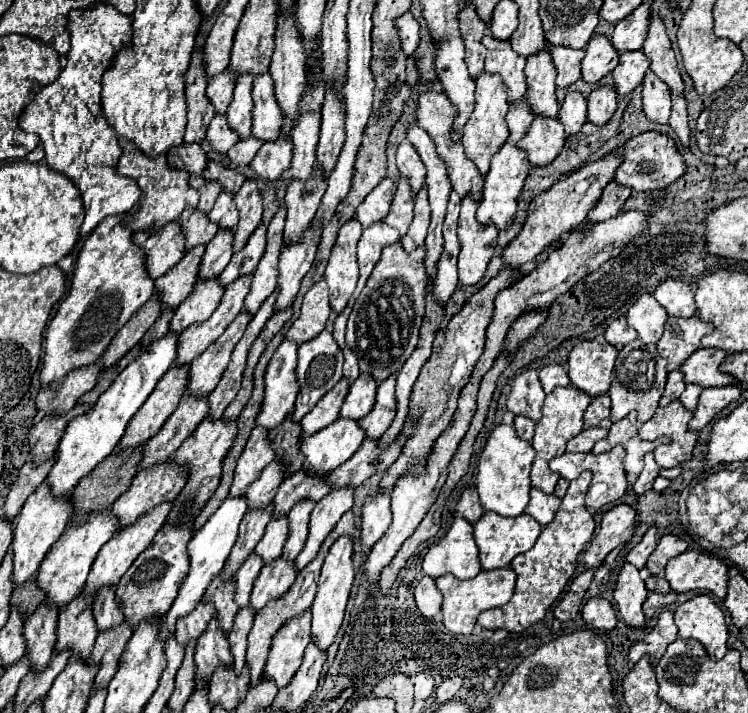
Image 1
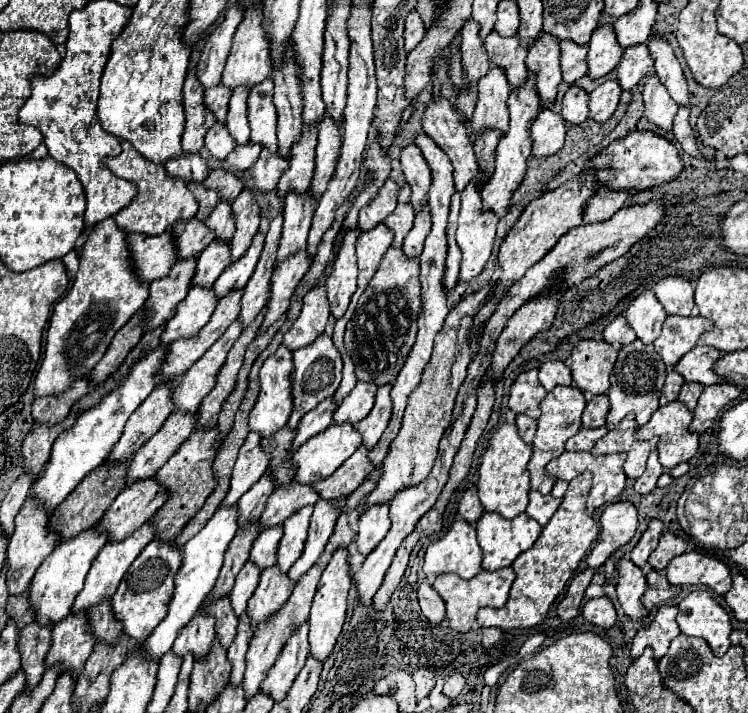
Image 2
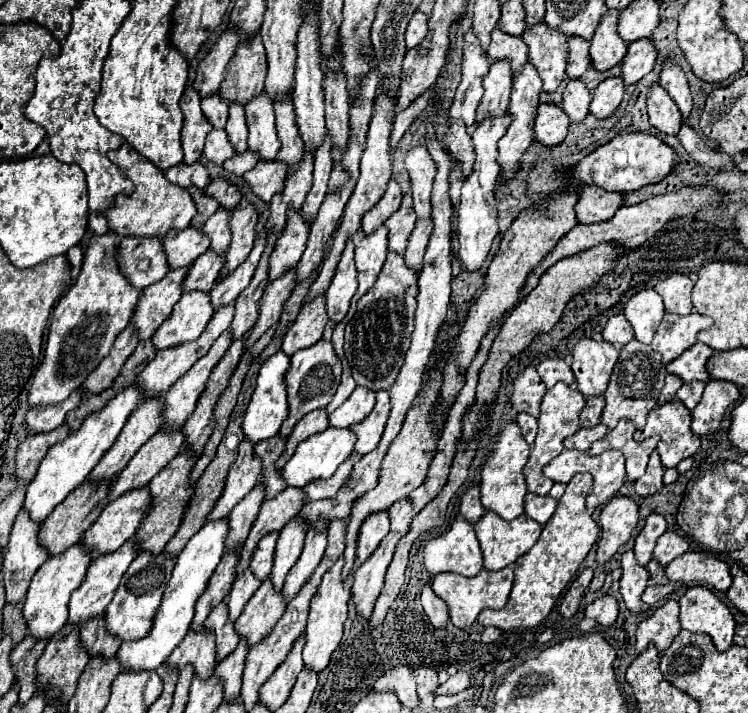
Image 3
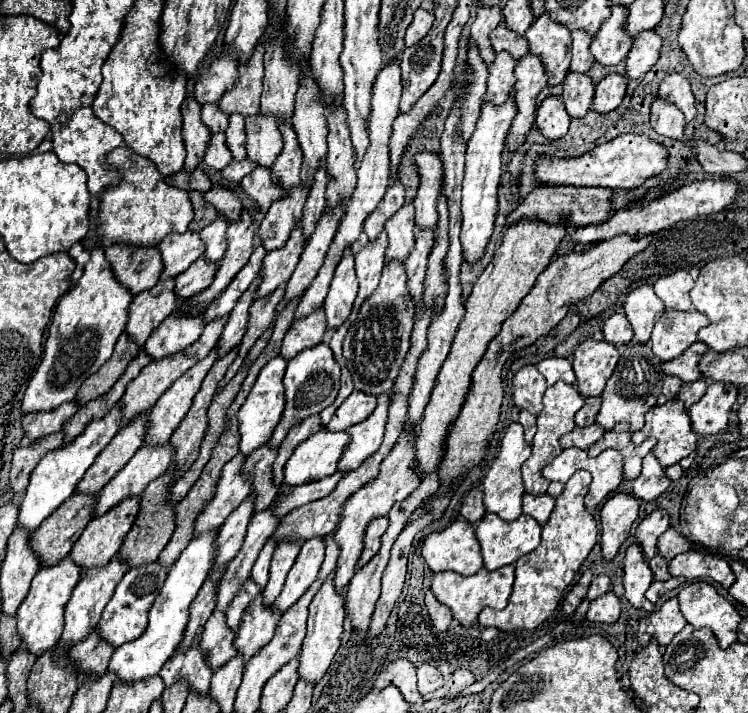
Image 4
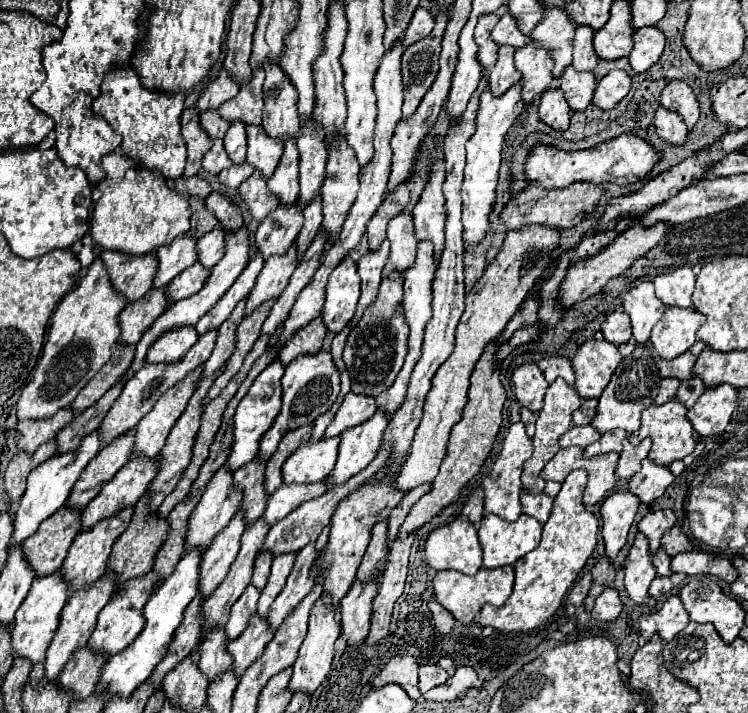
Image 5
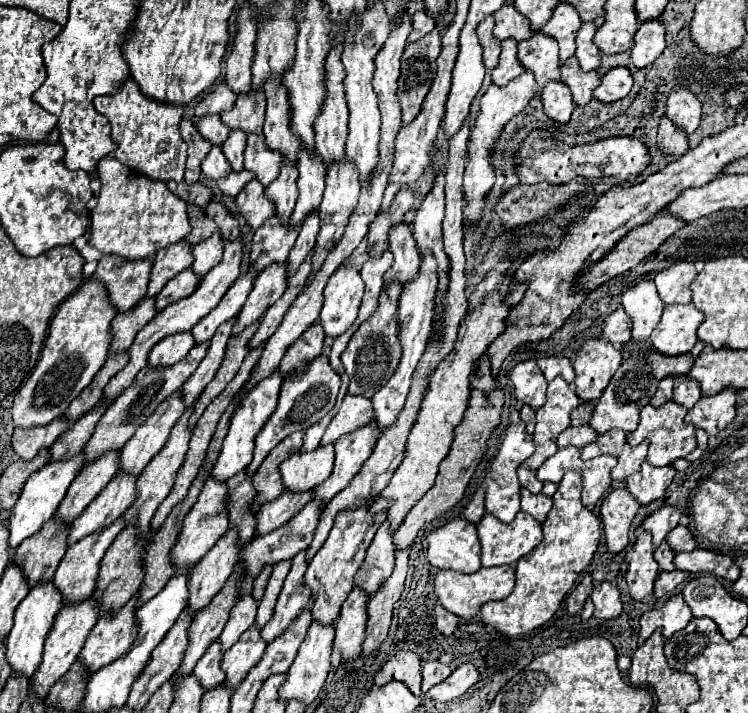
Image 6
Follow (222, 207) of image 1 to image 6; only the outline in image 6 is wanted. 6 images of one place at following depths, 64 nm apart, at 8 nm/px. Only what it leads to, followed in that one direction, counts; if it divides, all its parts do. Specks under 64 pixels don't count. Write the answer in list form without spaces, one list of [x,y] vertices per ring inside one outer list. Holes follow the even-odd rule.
[[[214,232],[214,236],[210,236],[208,240],[202,240],[200,244],[194,246],[194,264],[192,270],[200,276],[204,276],[206,272],[210,272],[220,260],[222,260],[222,236],[220,232]]]

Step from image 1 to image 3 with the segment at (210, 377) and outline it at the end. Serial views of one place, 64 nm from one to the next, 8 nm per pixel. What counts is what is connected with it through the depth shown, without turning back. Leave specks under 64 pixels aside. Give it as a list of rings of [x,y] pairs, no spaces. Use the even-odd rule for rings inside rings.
[[[224,332],[208,350],[206,356],[202,356],[166,394],[164,394],[164,426],[166,428],[178,428],[188,420],[192,414],[192,408],[196,408],[196,400],[200,398],[200,392],[206,388],[208,376],[212,368],[220,362],[228,346],[232,344],[232,332]]]

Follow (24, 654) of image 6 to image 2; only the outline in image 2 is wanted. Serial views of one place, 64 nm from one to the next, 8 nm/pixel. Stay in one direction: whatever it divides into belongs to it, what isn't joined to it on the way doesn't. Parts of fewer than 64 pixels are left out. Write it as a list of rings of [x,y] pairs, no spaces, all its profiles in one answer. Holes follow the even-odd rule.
[[[98,526],[86,528],[80,534],[58,542],[58,546],[46,556],[46,560],[40,564],[32,578],[30,602],[36,610],[36,622],[40,622],[42,626],[56,624],[70,614],[72,600],[76,598],[76,592],[80,592],[80,588],[84,586],[84,578],[88,574],[88,568],[92,566],[92,560],[96,558],[96,552],[100,552],[106,542],[108,534],[98,530]]]

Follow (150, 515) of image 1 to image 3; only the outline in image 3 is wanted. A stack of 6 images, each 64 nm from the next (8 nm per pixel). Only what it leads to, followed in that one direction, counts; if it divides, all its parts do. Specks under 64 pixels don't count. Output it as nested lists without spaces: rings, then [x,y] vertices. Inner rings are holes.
[[[130,538],[124,546],[120,546],[116,552],[108,552],[108,554],[100,554],[92,560],[92,564],[88,566],[88,572],[86,572],[86,578],[82,582],[82,586],[72,594],[70,598],[70,618],[68,622],[70,624],[84,624],[86,620],[98,616],[104,612],[104,608],[110,604],[118,584],[120,584],[120,578],[124,576],[124,572],[128,570],[128,566],[132,564],[132,560],[138,556],[138,540],[136,538]]]

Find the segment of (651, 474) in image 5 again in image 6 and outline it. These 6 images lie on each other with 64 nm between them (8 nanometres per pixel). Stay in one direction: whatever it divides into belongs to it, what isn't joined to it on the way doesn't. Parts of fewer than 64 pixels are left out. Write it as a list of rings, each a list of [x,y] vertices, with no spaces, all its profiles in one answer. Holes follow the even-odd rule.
[[[648,462],[642,464],[642,470],[632,474],[626,480],[626,488],[630,494],[640,502],[640,504],[650,504],[652,500],[664,496],[666,488],[670,486],[676,470],[672,466],[664,468],[654,468]]]

